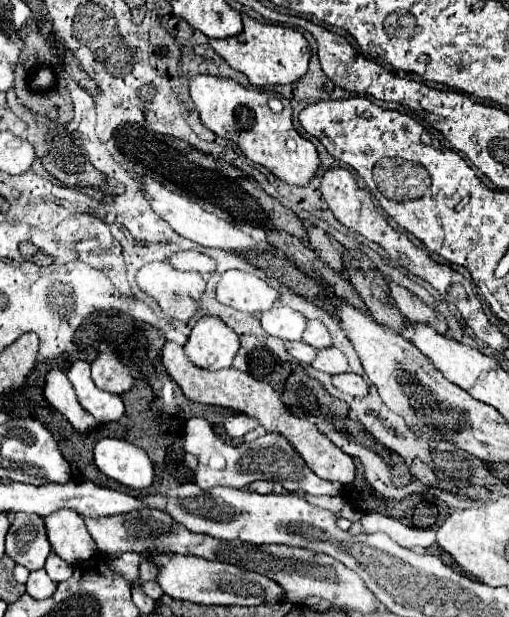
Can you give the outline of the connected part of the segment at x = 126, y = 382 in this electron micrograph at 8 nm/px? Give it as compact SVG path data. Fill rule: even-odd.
M108 340L100 342L98 356L92 362L92 380L100 390L110 394L124 394L134 386L130 368L120 360Z

